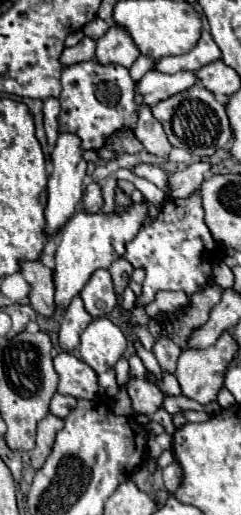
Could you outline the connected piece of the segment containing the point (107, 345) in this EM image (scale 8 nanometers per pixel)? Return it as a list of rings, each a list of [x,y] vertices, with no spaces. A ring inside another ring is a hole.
[[[106,317],[94,319],[80,337],[80,355],[96,371],[108,371],[116,365],[126,349],[122,331]]]

